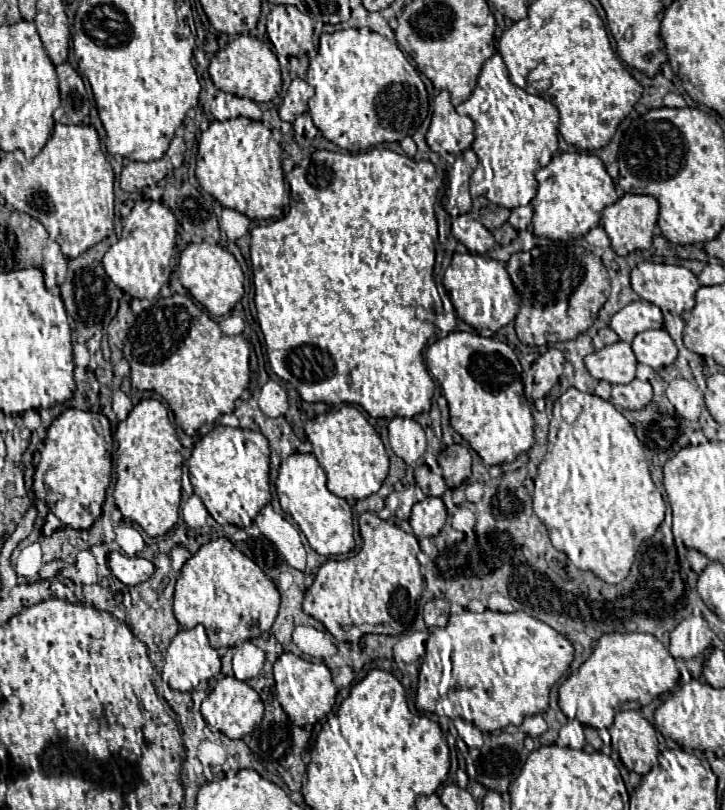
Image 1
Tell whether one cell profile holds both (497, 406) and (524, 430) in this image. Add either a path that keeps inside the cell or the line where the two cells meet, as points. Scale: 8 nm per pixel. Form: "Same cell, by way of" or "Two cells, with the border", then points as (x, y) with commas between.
Same cell, by way of (516, 411)

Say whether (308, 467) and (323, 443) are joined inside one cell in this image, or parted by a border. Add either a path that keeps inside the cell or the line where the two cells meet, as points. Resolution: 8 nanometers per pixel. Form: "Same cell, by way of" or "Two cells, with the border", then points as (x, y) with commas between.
Two cells, with the border (313, 453), (326, 473), (328, 490), (332, 494), (352, 503)

